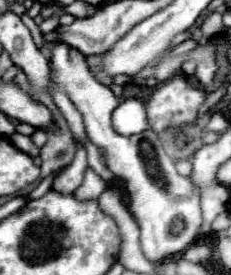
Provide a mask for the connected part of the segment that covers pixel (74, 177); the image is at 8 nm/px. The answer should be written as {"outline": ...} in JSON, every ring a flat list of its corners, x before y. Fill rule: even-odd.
{"outline":[[76,145,74,161,66,169,56,173,56,177,52,179,52,187,50,189,58,191,58,193,64,193,64,195,74,193,80,187,82,179,84,179,86,167,88,167,88,163,86,163,86,149,82,145]]}

